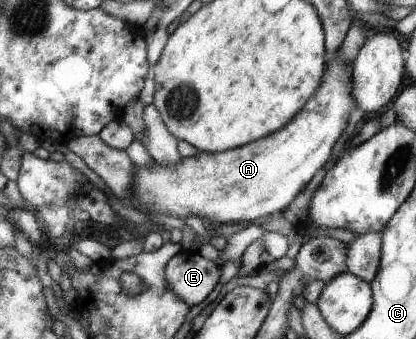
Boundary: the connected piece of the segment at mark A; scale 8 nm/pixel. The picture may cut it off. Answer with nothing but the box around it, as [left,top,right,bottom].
[135,49,355,226]

